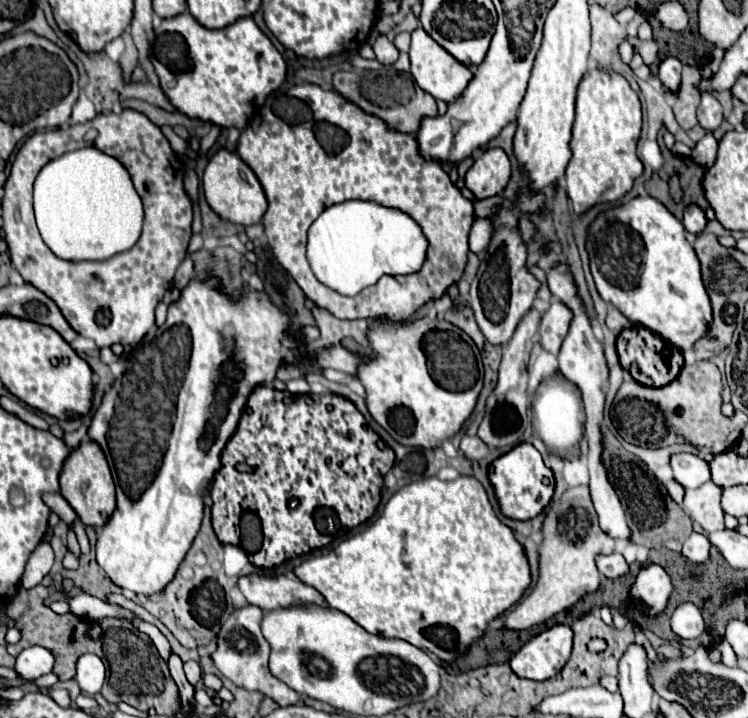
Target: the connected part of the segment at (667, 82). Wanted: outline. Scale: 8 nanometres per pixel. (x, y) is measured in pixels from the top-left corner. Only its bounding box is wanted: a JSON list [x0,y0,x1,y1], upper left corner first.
[658,58,682,92]

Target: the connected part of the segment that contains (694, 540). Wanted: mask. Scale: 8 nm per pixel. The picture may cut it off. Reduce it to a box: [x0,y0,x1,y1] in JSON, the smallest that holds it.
[682,532,710,566]

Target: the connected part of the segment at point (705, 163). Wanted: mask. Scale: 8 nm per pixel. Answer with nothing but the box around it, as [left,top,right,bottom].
[692,134,718,168]

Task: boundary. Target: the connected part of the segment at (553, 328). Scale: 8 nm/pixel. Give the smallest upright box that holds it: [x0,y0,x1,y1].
[538,300,572,354]

